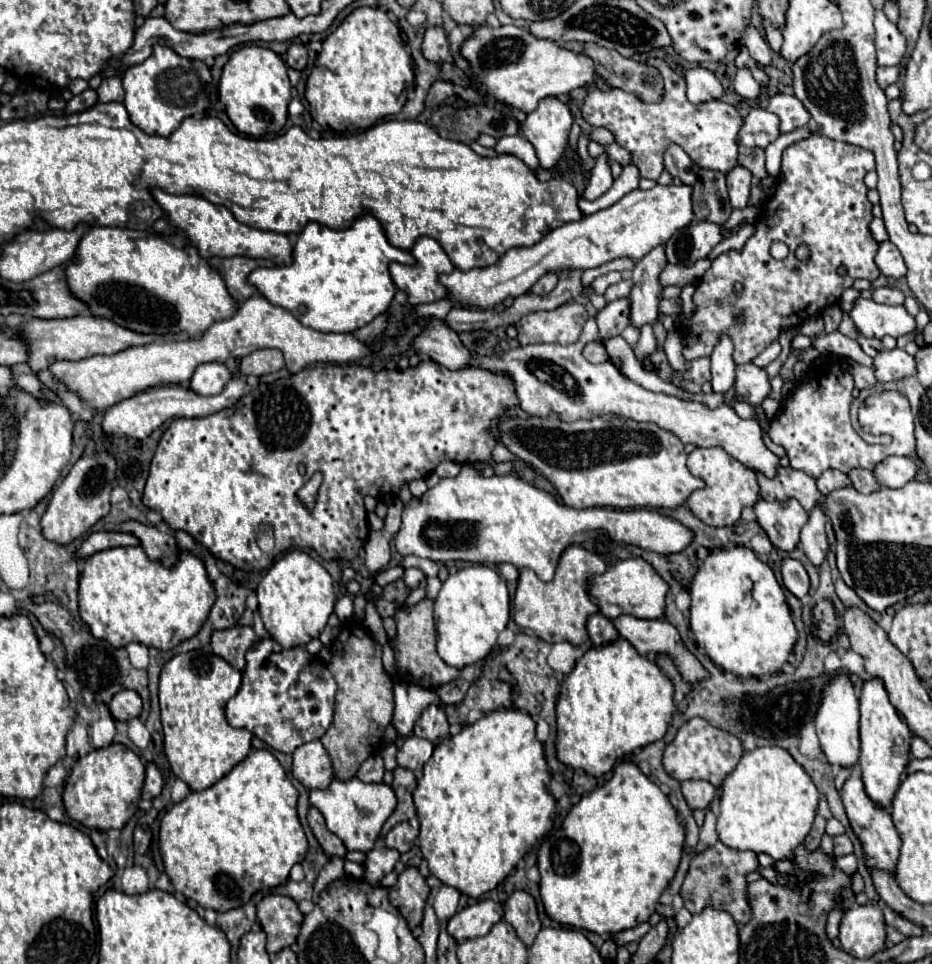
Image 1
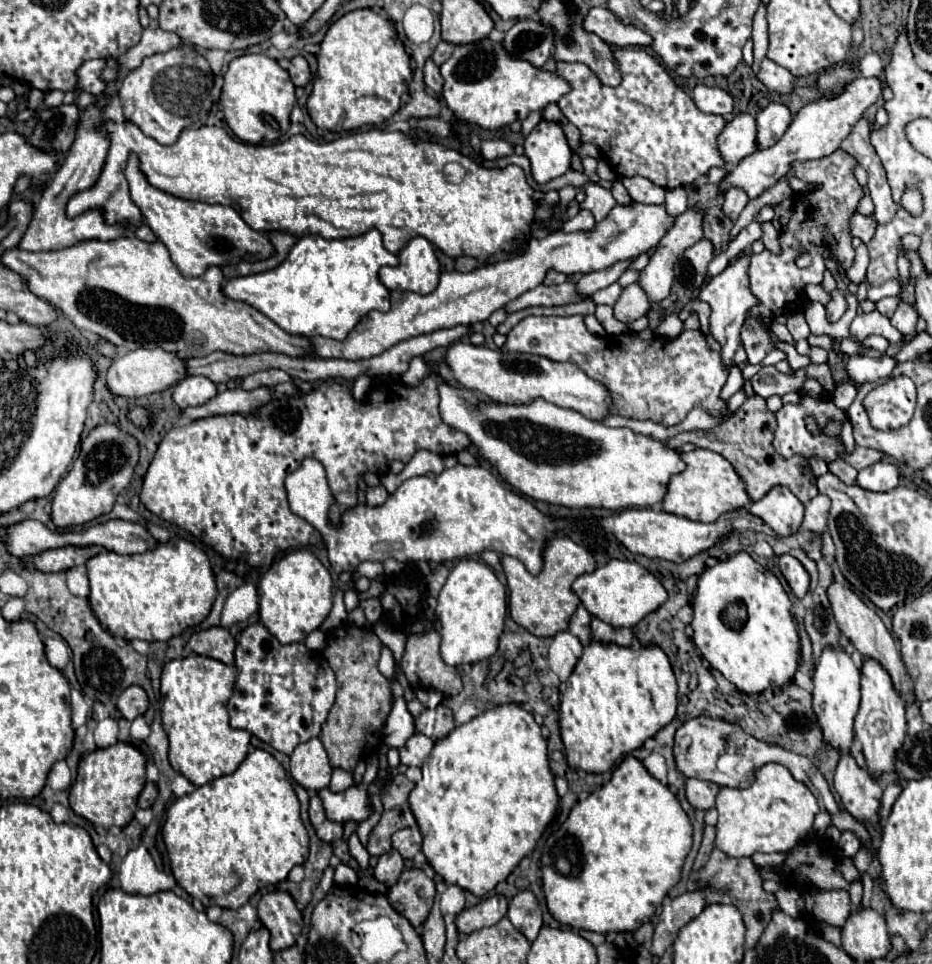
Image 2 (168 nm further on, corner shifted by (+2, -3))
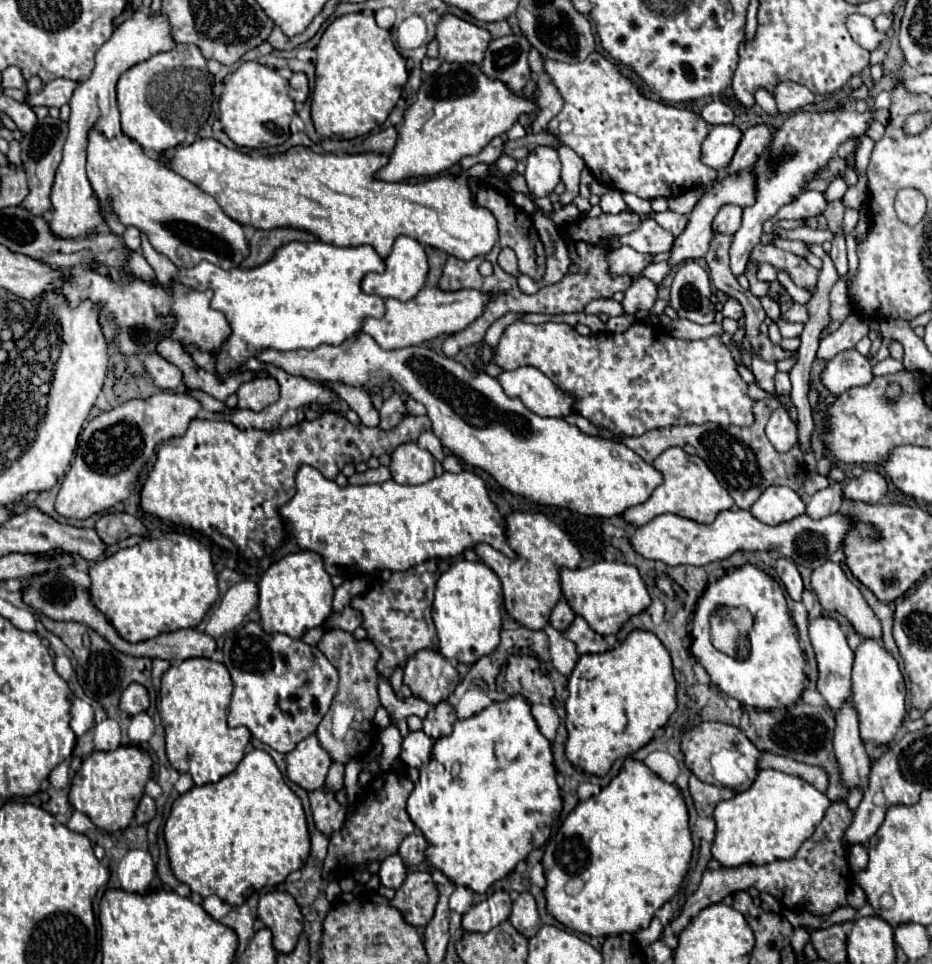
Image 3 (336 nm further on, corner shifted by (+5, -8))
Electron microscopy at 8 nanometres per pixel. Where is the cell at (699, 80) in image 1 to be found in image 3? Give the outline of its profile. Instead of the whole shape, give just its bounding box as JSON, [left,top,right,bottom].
[700,100,734,124]

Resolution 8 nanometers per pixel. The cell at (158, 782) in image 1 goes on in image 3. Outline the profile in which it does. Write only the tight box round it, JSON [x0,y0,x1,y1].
[136,796,156,824]

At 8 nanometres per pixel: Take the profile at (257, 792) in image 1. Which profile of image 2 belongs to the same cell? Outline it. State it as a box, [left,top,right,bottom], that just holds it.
[163,749,309,909]

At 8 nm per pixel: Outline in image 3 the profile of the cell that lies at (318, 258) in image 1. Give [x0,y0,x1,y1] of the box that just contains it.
[176,242,384,380]

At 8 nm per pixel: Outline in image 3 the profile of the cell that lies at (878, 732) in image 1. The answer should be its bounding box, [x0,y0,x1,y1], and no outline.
[852,638,906,744]

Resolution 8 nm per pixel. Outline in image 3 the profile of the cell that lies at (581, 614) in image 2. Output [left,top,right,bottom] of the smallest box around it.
[550,598,574,632]

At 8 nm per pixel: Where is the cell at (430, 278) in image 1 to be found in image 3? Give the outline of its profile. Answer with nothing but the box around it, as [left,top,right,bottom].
[362,236,428,300]

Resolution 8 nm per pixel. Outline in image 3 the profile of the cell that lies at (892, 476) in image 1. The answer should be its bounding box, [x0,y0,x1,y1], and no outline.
[844,470,886,504]

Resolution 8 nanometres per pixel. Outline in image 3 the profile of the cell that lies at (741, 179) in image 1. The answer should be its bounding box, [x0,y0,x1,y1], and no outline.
[712,204,742,236]

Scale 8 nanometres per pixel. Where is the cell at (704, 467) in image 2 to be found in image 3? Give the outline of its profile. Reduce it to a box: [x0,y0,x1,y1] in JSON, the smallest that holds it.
[622,448,734,528]

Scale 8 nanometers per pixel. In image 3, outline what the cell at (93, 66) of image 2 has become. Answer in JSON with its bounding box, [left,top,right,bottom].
[26,78,78,108]

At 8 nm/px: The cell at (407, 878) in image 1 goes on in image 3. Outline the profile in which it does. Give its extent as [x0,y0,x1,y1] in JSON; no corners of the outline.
[390,872,438,928]

